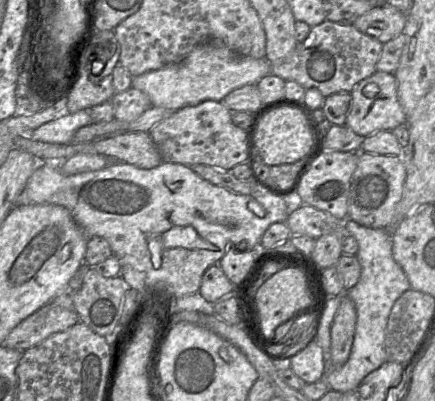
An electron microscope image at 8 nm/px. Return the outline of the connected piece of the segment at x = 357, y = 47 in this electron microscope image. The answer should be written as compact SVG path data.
M325 20L311 27L308 37L286 57L272 63L272 72L285 81L295 81L305 89L316 88L326 98L338 92L351 92L357 83L375 73L383 44L359 31L354 25Z

